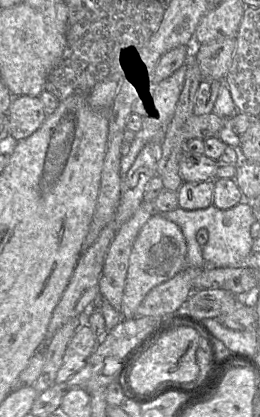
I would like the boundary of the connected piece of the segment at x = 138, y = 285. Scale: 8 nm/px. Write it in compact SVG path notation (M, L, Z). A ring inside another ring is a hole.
M154 212L137 235L129 257L129 267L121 303L123 319L132 319L146 295L155 286L162 284L187 266L187 244L180 227L165 219L160 212Z

